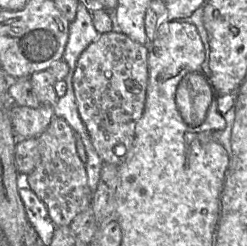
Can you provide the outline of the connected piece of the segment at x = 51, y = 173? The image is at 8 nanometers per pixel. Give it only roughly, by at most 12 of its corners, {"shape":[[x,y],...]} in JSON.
{"shape":[[53,116],[21,180],[56,227],[91,207],[75,132]]}

